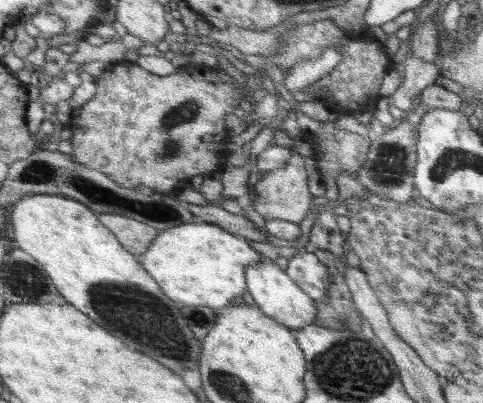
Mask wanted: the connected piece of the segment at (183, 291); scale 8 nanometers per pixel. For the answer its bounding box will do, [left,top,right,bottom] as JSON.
[138,220,265,311]

